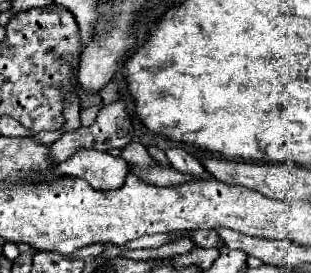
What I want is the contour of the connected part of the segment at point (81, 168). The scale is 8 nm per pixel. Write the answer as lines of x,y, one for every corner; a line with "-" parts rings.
77,151
71,159
55,167
57,175
79,177
97,191
113,191
123,187
129,165
121,157
101,151

